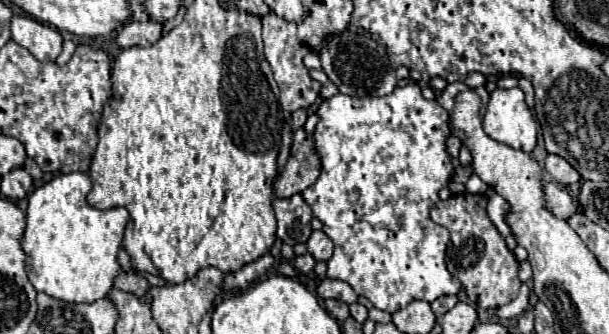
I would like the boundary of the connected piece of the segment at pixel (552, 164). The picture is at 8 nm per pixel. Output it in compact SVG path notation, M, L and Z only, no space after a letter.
M549 154L549 156L545 158L545 168L547 168L549 176L551 176L555 182L563 184L563 186L571 186L571 184L581 182L579 172L577 172L567 160L563 160L561 156Z

